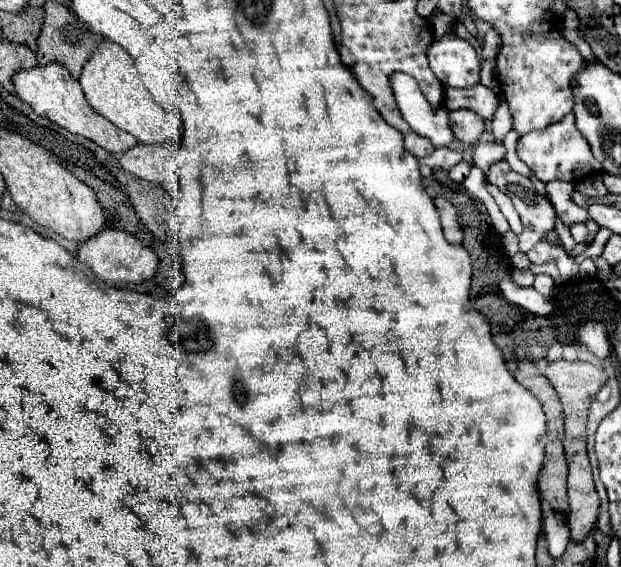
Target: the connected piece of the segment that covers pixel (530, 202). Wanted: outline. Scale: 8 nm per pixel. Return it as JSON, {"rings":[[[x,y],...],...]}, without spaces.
{"rings":[[[498,161],[498,163],[494,163],[494,165],[490,167],[488,181],[490,181],[492,185],[496,185],[500,191],[504,191],[504,193],[510,195],[510,199],[512,199],[512,203],[514,203],[520,219],[522,219],[524,231],[522,231],[522,235],[520,235],[520,251],[532,249],[536,243],[544,241],[544,235],[548,235],[548,231],[556,229],[556,211],[554,211],[554,207],[550,205],[550,199],[546,199],[544,195],[540,195],[538,191],[534,191],[534,189],[532,189],[532,187],[534,187],[532,181],[530,181],[528,177],[522,177],[522,175],[518,175],[516,171],[512,171],[506,161]]]}

